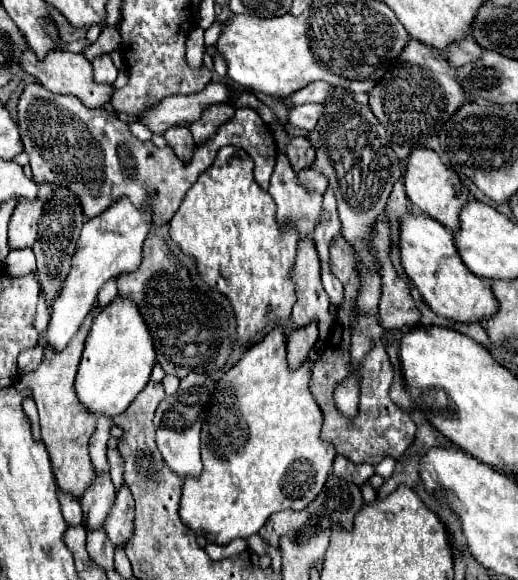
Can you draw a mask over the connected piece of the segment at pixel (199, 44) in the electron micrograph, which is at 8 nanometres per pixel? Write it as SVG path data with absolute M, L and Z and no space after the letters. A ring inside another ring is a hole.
M193 26L189 32L189 40L187 40L187 62L191 64L191 68L199 68L201 66L201 58L203 58L203 28L201 26Z

